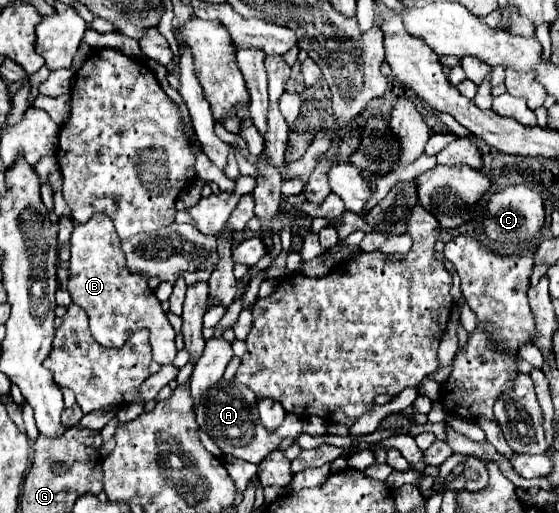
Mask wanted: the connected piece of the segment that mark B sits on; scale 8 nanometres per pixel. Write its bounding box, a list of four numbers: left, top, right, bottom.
[68,214,178,364]

